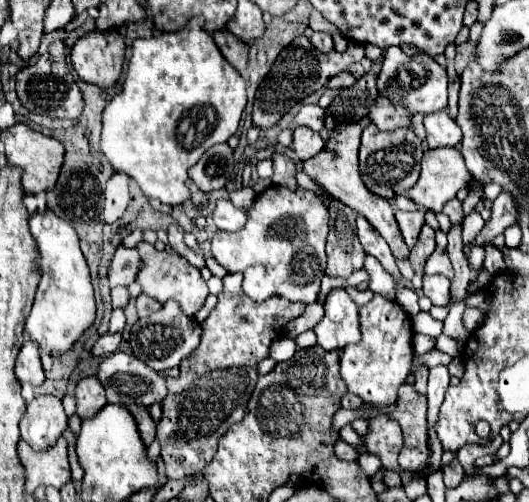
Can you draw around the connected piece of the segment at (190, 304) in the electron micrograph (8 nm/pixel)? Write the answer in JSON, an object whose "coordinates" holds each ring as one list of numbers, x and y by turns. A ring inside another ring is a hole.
{"coordinates":[[139,243,137,249,141,251,141,255,147,257,147,261,143,259,143,265,139,267,137,273,137,283,141,285,141,291,149,297,153,297,159,303,165,303,167,299,173,299,179,303,181,311,189,317,193,317,205,303,209,291,205,281,201,279,201,273,197,267,193,267,185,257,181,257,179,253,169,253,169,251,157,251,153,245,149,243]]}

